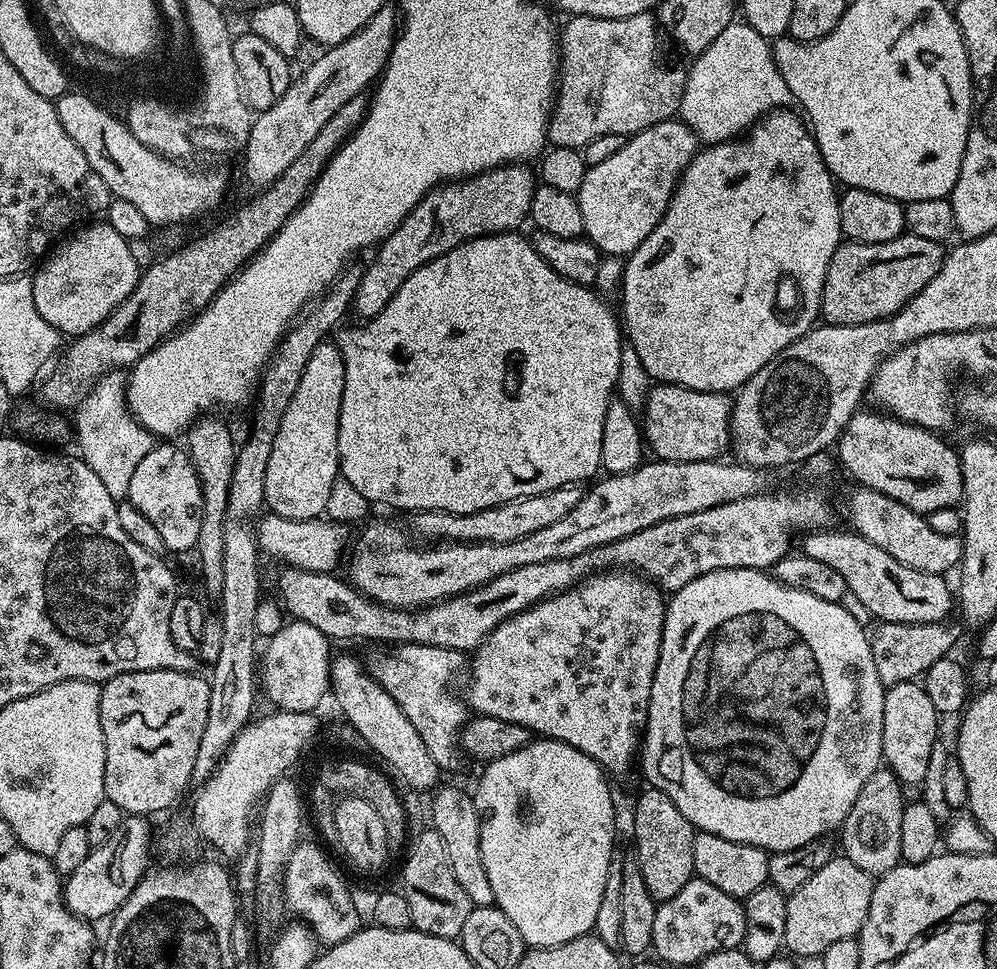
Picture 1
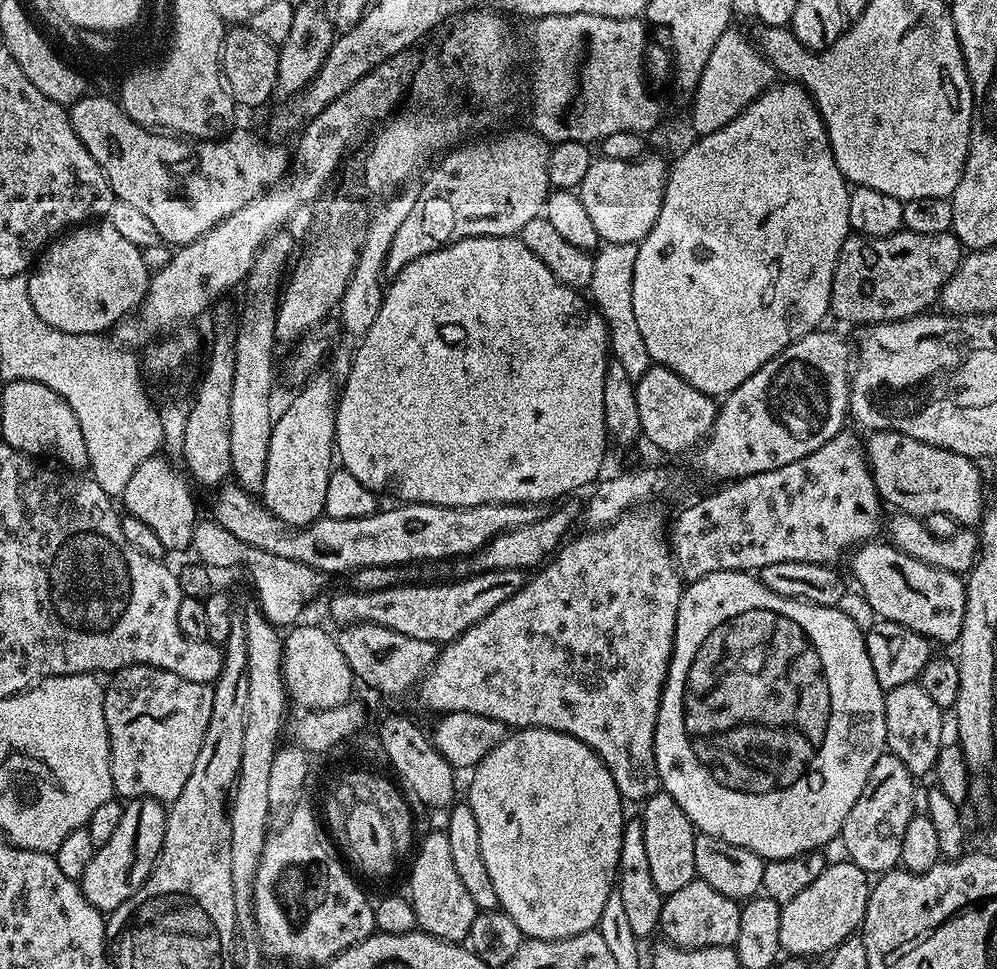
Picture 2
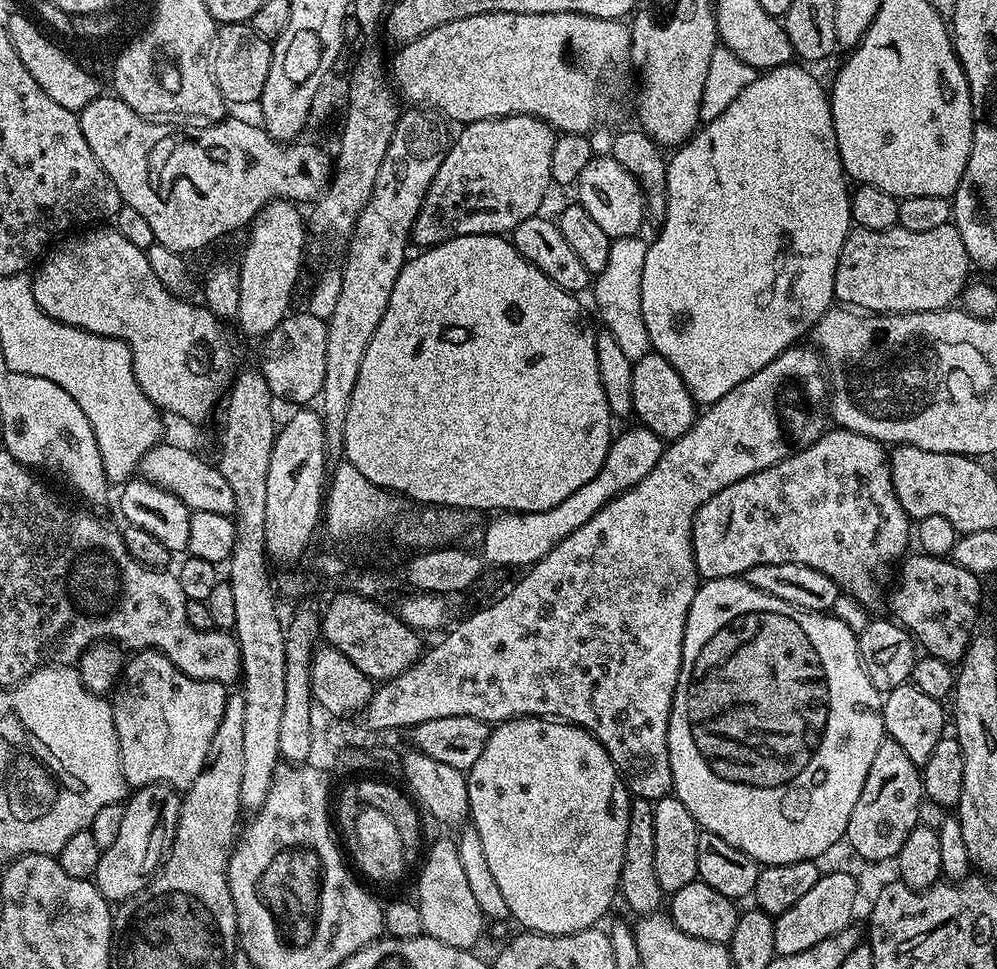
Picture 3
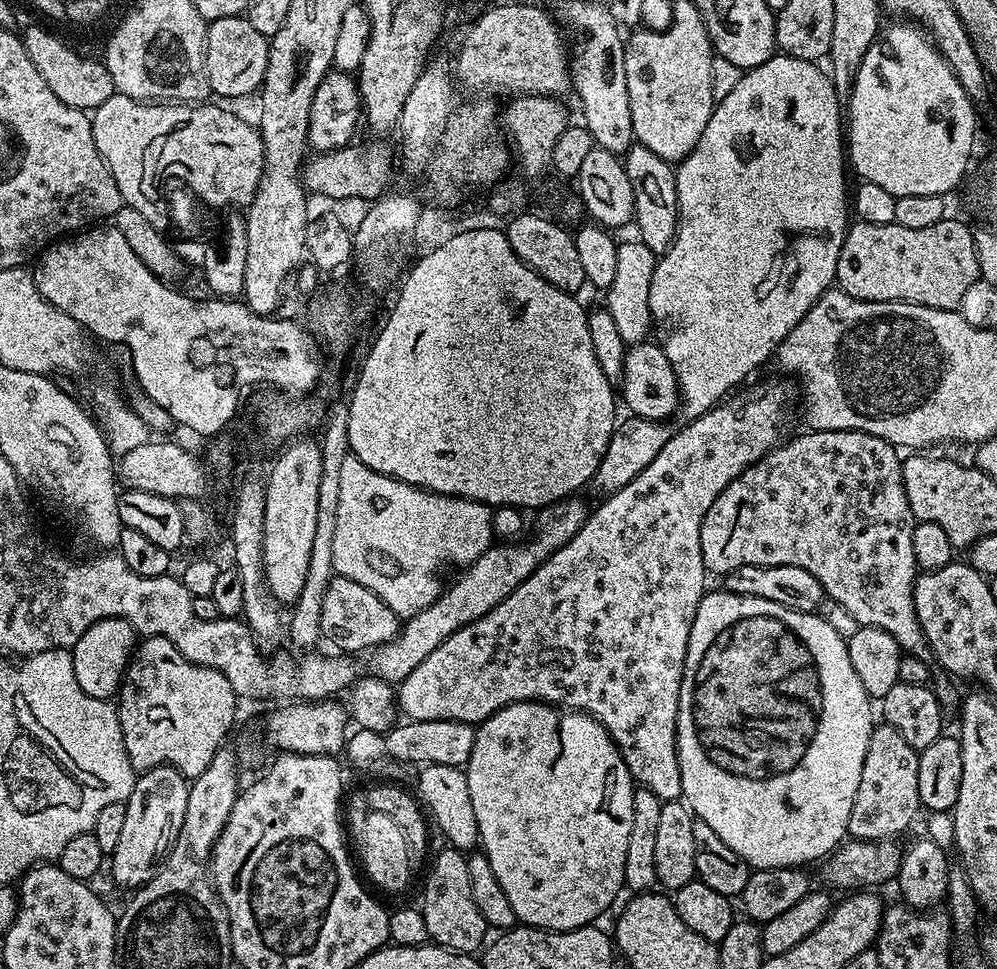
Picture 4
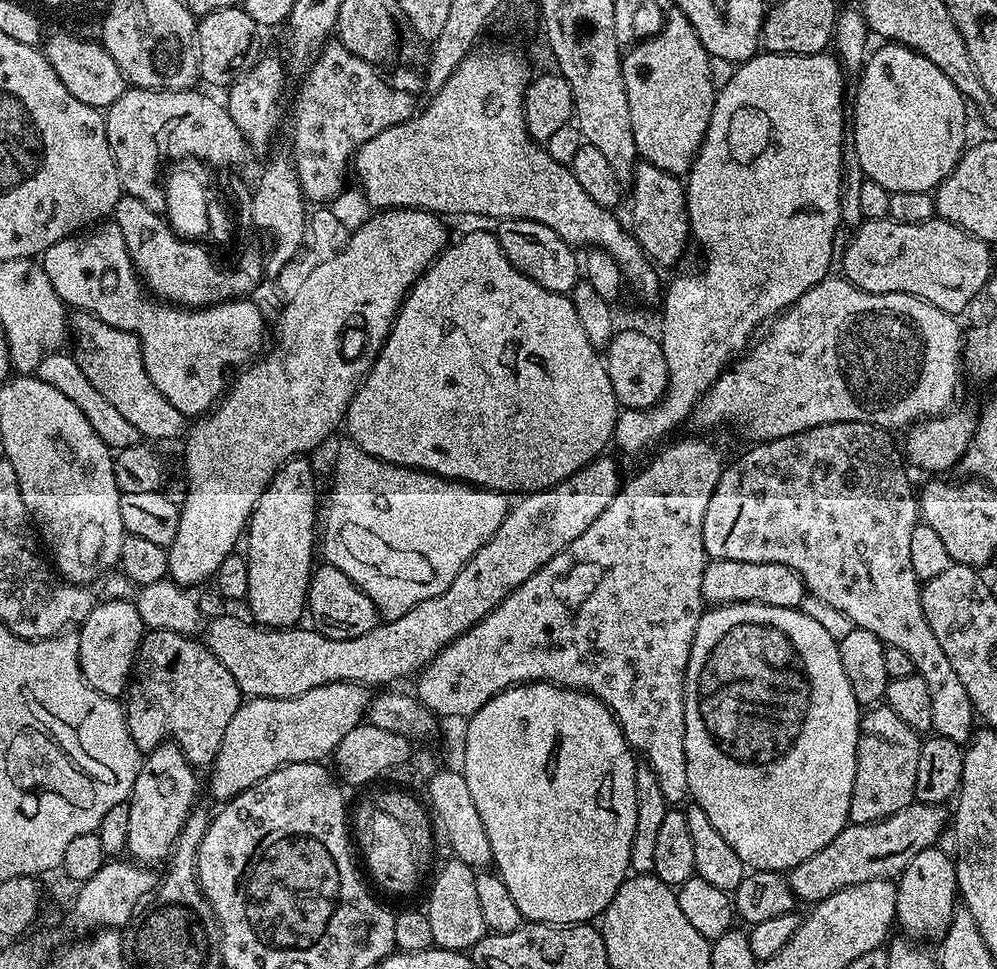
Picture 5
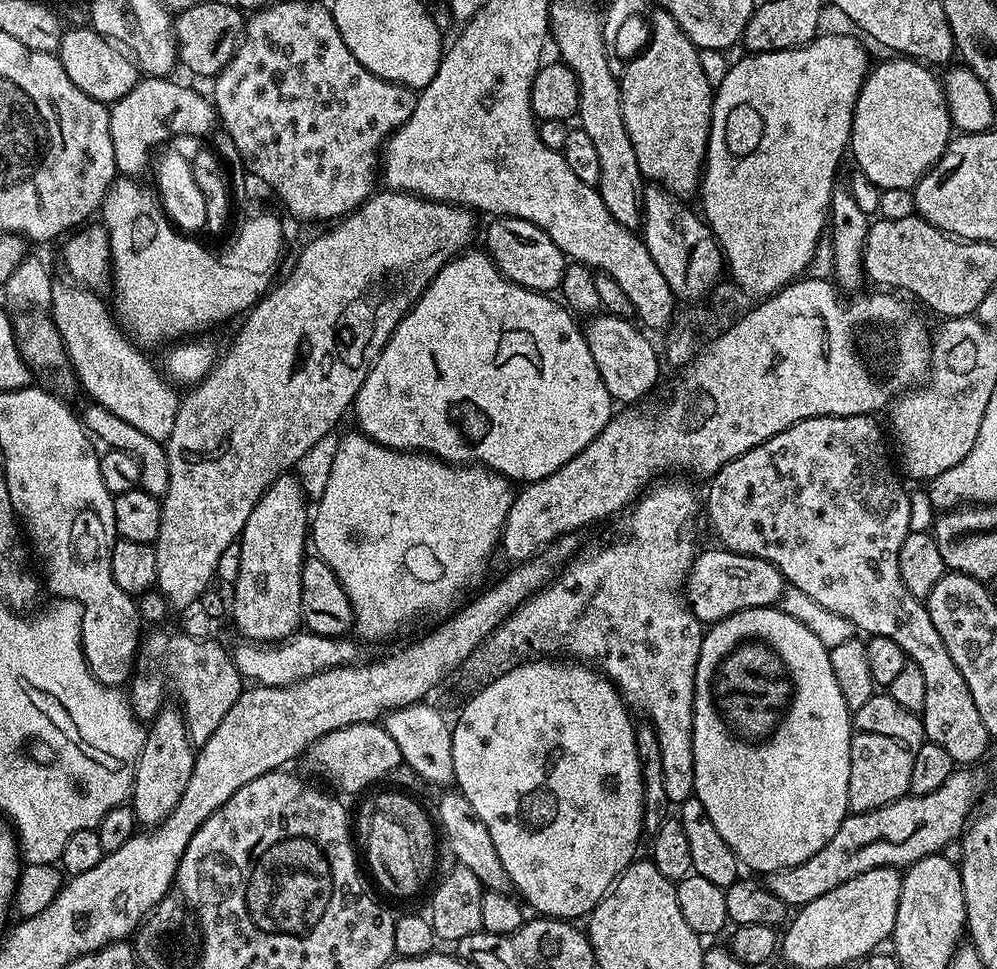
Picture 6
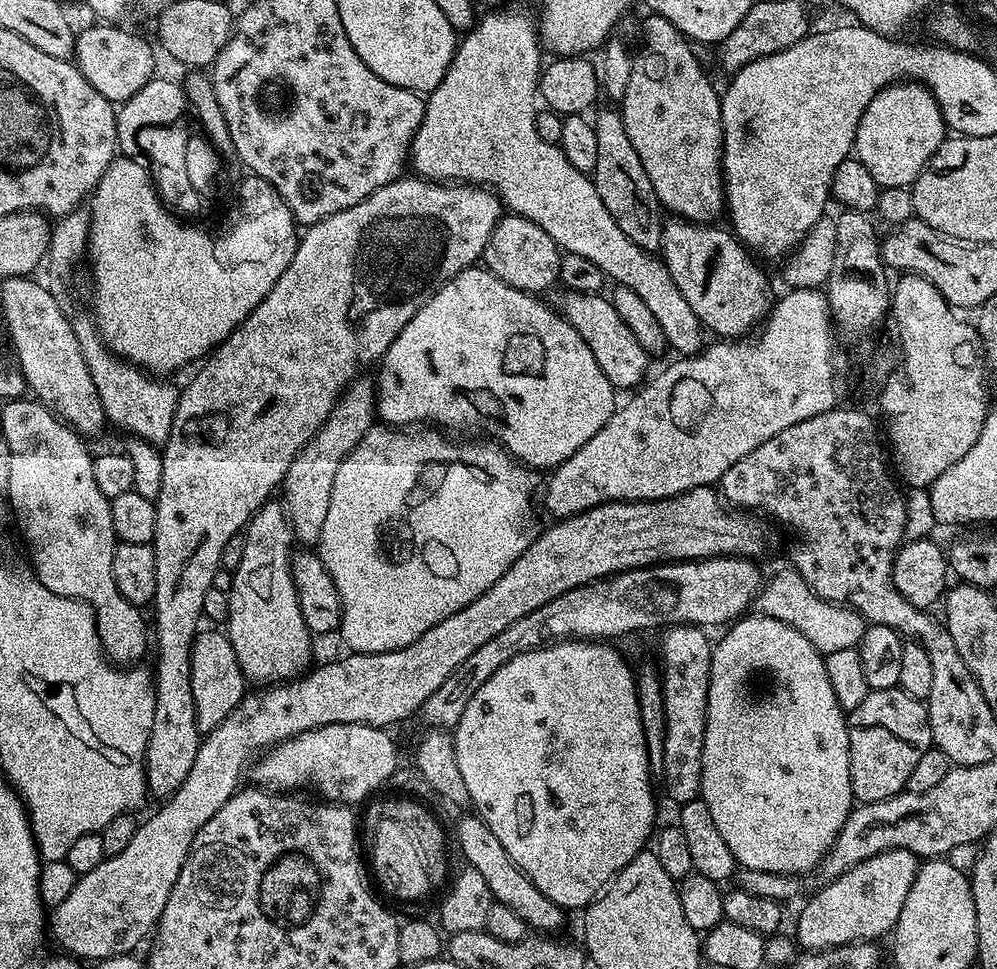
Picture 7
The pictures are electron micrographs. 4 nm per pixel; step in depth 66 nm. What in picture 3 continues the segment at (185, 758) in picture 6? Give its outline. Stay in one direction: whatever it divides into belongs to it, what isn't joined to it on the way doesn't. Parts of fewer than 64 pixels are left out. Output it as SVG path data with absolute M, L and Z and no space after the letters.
M147 784L144 788L135 789L127 797L118 838L114 838L114 846L101 851L94 877L95 886L105 900L129 900L134 894L141 892L156 875L176 836L181 799L181 793L170 784Z

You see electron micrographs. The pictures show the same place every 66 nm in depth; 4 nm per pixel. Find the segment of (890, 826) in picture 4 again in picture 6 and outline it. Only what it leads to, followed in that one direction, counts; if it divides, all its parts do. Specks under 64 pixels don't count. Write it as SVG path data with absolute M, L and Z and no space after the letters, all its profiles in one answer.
M873 694L866 706L855 709L850 742L850 786L848 807L852 812L878 810L909 795L914 758L926 742L924 721L887 694Z

